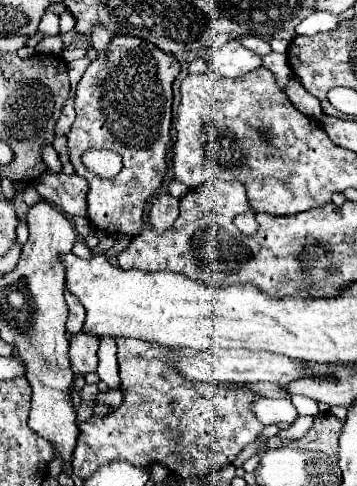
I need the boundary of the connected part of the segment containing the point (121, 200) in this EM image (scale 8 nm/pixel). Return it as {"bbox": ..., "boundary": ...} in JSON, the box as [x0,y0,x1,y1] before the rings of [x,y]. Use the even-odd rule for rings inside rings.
{"bbox":[66,37,180,237],"boundary":[[[112,37],[110,51],[100,53],[96,61],[90,63],[86,73],[80,79],[80,85],[76,89],[76,121],[66,133],[68,137],[68,149],[70,149],[70,161],[76,169],[76,175],[84,177],[88,181],[88,221],[90,225],[108,237],[136,237],[144,229],[142,211],[154,195],[158,195],[160,187],[164,185],[168,163],[168,143],[170,143],[170,123],[172,123],[172,83],[176,75],[180,73],[180,63],[168,55],[162,53],[152,43],[146,43],[136,37]],[[90,149],[110,149],[118,153],[124,161],[122,171],[114,179],[100,179],[94,173],[90,173],[80,157],[84,151]]]}

